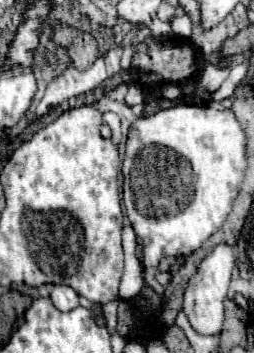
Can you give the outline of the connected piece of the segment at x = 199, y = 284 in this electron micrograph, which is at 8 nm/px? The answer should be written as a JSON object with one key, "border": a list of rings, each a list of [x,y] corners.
{"border":[[[219,244],[219,246],[213,248],[213,252],[209,252],[203,258],[203,262],[199,264],[197,272],[191,276],[191,280],[185,288],[183,312],[185,312],[187,320],[191,322],[193,330],[201,336],[215,336],[223,328],[223,300],[225,300],[227,290],[229,290],[233,266],[235,266],[233,248],[225,246],[225,244]]]}

